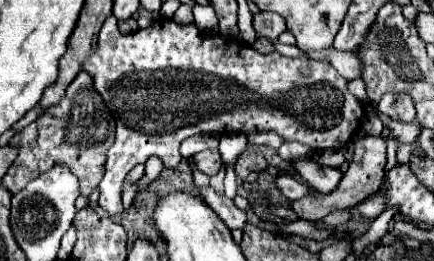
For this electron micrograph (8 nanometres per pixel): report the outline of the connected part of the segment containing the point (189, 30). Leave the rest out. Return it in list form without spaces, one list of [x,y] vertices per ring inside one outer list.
[[[110,16],[100,28],[94,54],[84,62],[86,72],[92,74],[94,86],[104,98],[116,120],[116,142],[108,150],[106,174],[98,184],[98,204],[110,214],[124,210],[120,190],[126,174],[156,154],[166,168],[176,168],[182,160],[180,142],[194,134],[234,134],[254,130],[274,130],[286,142],[300,142],[314,150],[344,148],[358,134],[364,108],[360,100],[348,92],[348,80],[342,78],[326,60],[288,58],[278,52],[260,54],[252,46],[232,40],[228,36],[202,34],[194,24],[178,26],[174,20],[160,18],[148,28],[140,28],[132,34],[120,34],[116,18]]]

